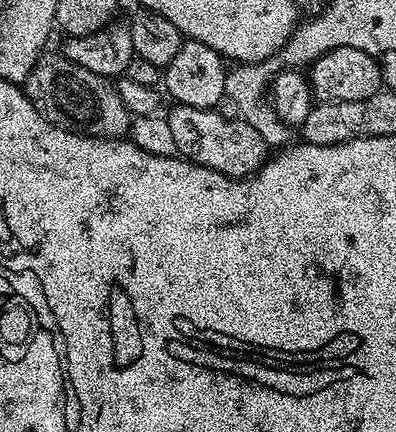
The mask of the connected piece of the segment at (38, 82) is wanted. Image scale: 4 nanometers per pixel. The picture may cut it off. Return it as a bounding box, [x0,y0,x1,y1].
[22,51,133,137]

